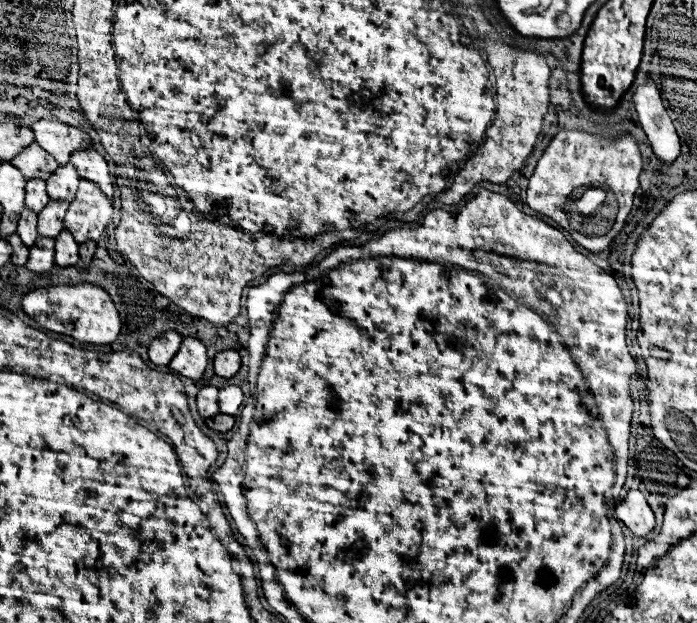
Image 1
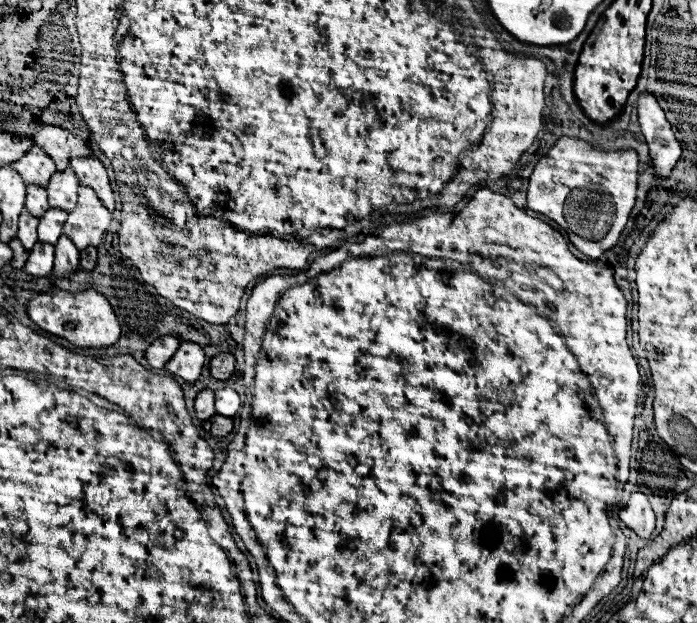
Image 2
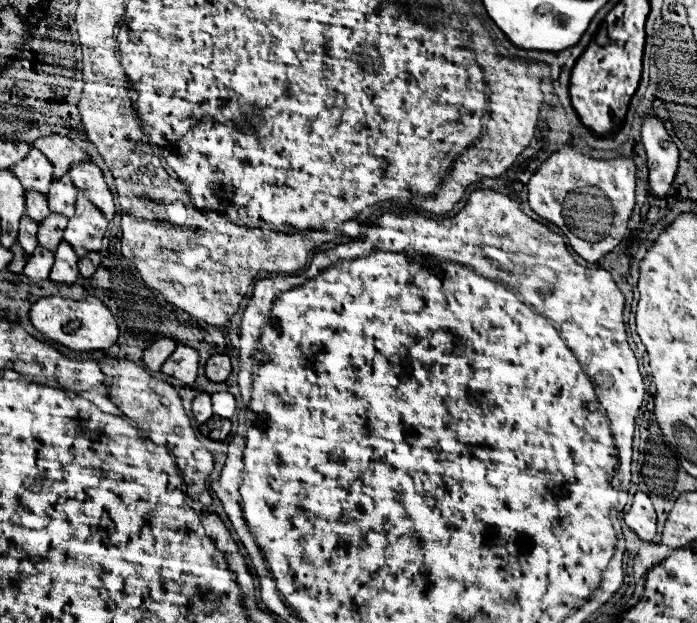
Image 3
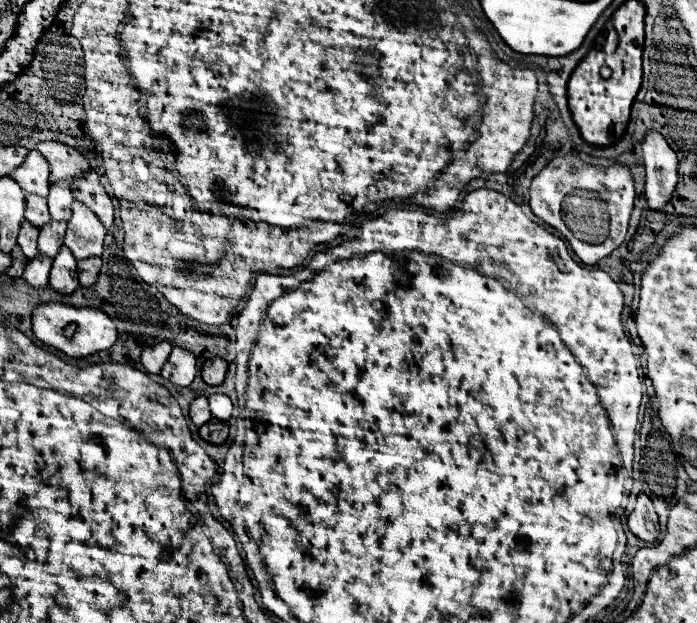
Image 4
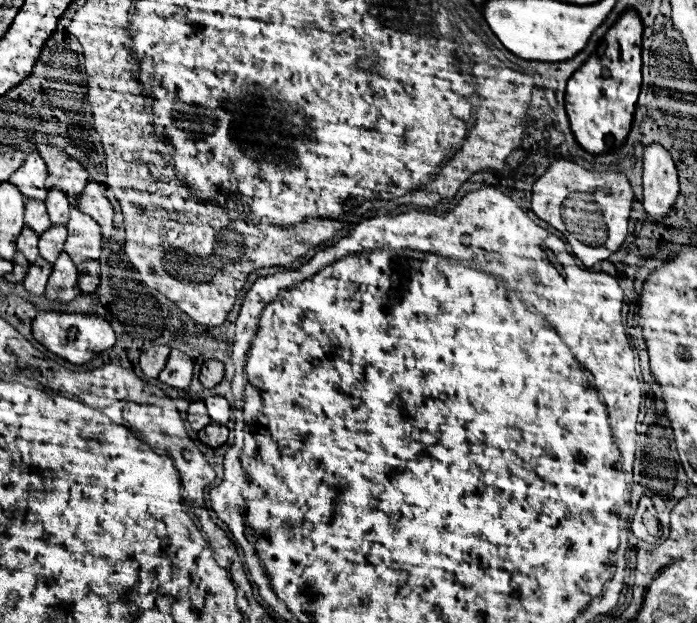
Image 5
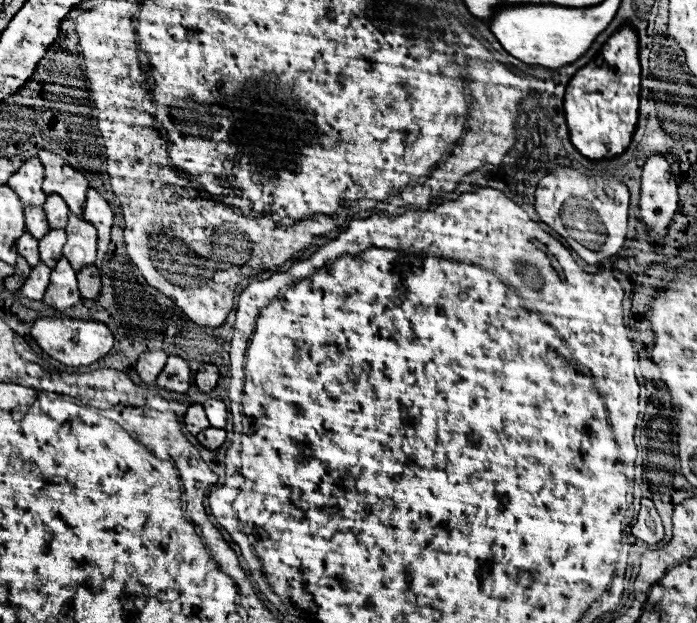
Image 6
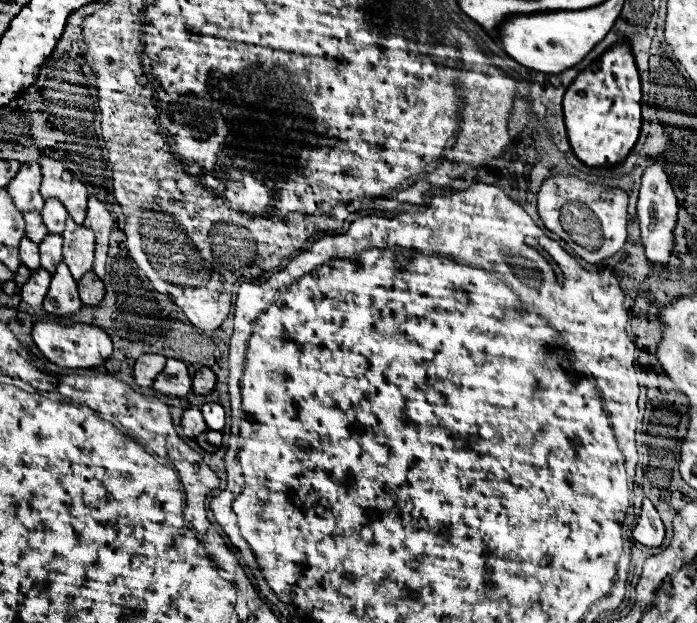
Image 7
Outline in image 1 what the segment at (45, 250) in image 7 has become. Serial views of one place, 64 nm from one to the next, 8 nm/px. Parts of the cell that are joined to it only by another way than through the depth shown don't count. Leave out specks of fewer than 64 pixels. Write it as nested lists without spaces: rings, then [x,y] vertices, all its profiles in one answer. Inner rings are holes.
[[[50,200],[50,204],[46,204],[42,212],[38,212],[38,234],[56,238],[58,232],[64,228],[62,216],[66,214],[66,208],[68,208],[68,202]]]

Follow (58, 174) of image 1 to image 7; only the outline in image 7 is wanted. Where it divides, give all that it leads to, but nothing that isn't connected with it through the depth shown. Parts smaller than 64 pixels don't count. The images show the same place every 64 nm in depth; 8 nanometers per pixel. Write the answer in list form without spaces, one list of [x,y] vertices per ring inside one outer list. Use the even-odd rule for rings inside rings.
[[[50,198],[50,200],[46,200],[46,204],[42,208],[42,218],[44,218],[44,224],[50,234],[62,234],[68,212],[60,200]]]

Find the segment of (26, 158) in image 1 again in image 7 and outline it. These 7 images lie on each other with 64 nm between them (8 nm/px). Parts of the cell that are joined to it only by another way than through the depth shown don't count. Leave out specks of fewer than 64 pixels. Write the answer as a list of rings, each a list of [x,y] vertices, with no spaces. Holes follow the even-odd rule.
[[[30,162],[22,164],[18,174],[6,186],[20,212],[40,210],[44,206],[44,200],[40,196],[40,180],[42,180],[40,166],[36,162]]]

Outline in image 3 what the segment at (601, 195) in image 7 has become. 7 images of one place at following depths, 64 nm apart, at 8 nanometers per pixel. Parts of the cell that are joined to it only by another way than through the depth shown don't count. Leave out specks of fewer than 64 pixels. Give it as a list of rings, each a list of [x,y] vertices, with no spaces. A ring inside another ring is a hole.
[[[564,144],[548,160],[544,160],[540,164],[540,168],[534,172],[534,176],[530,178],[528,202],[530,202],[530,208],[538,216],[550,220],[552,224],[556,224],[558,228],[564,230],[574,252],[578,252],[588,262],[598,262],[604,254],[608,254],[612,248],[616,248],[626,234],[626,222],[628,222],[632,208],[634,208],[634,186],[636,186],[636,166],[634,166],[632,158],[612,158],[612,160],[588,158],[582,152],[578,152],[576,146]],[[588,186],[600,188],[604,192],[604,196],[612,202],[612,208],[614,208],[614,224],[610,228],[610,234],[602,242],[586,242],[586,240],[576,238],[562,220],[562,202],[564,202],[566,194],[572,190],[578,190],[578,188],[588,188]],[[614,202],[618,202],[618,204],[614,204]]]

